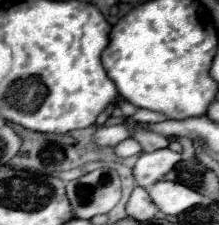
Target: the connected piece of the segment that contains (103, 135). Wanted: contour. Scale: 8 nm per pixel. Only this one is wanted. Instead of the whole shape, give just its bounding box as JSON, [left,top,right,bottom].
[94,123,128,147]

